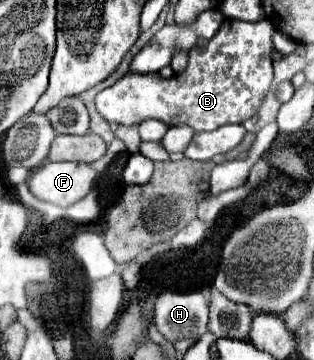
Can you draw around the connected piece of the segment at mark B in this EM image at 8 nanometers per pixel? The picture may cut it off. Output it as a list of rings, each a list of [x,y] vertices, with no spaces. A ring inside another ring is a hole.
[[[226,20],[224,26],[218,30],[216,38],[212,42],[198,42],[188,54],[188,68],[182,74],[174,74],[170,80],[160,78],[158,74],[128,74],[122,80],[118,80],[114,86],[102,90],[96,96],[96,108],[98,112],[114,124],[138,124],[146,118],[158,118],[168,126],[188,124],[196,132],[202,130],[216,130],[224,124],[242,124],[244,120],[252,118],[264,96],[270,90],[272,82],[272,32],[274,26],[266,20],[260,22],[242,22],[242,20]]]

